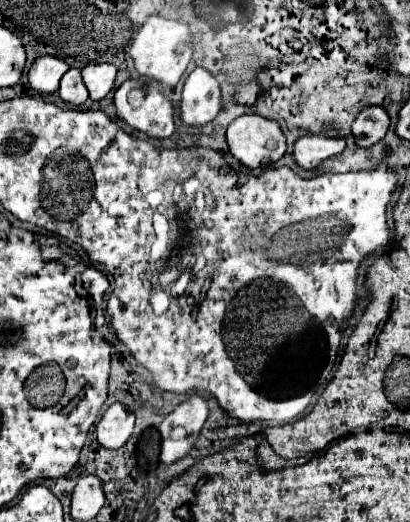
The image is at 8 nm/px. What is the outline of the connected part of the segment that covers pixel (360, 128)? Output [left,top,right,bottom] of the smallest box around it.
[352,106,390,146]

